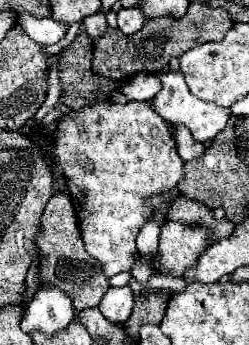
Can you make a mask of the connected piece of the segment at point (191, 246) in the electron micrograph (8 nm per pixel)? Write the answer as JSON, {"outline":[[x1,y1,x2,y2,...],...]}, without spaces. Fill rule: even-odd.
{"outline":[[160,212,160,248,156,256,156,268,162,274,182,276,186,268,194,266,198,256,206,250,210,230,202,226,186,226,180,222,166,222,166,212]]}

